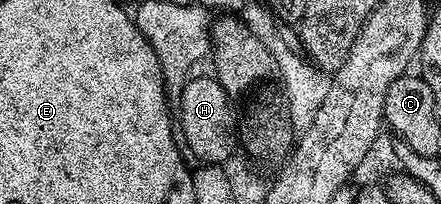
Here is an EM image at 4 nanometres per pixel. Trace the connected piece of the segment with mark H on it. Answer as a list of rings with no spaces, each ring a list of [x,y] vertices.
[[[193,75],[185,82],[178,121],[194,154],[198,154],[201,165],[223,165],[223,160],[231,158],[232,147],[237,147],[238,123],[236,124],[236,112],[232,108],[235,108],[234,101],[226,94],[226,90],[215,75]]]

